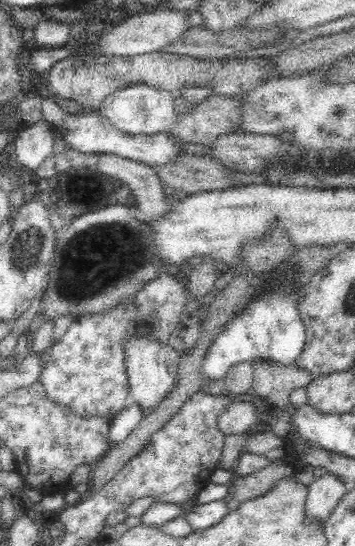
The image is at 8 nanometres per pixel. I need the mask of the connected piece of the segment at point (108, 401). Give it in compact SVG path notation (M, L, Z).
M168 271L149 281L130 303L125 301L103 314L93 313L75 318L62 338L47 349L39 378L47 399L79 417L103 417L105 421L111 422L131 402L124 342L129 337L149 337L163 346L167 345L189 298L186 287L175 278L172 271Z

